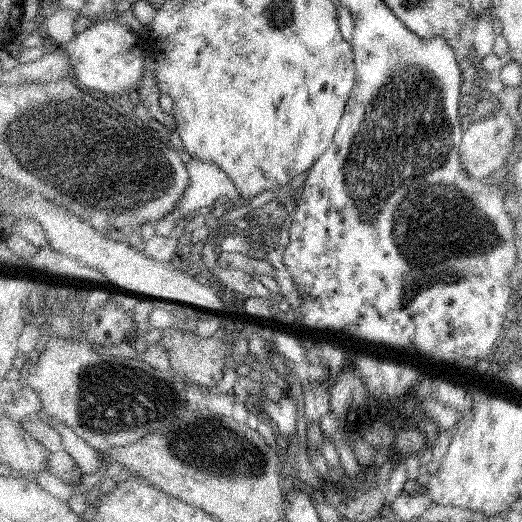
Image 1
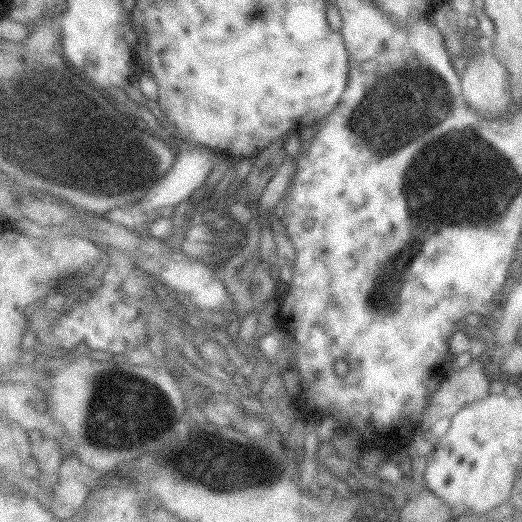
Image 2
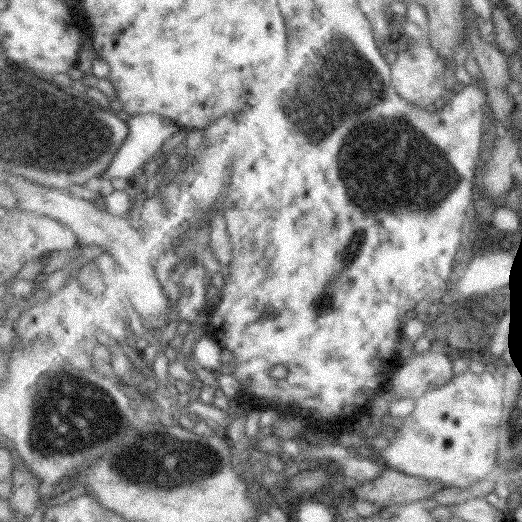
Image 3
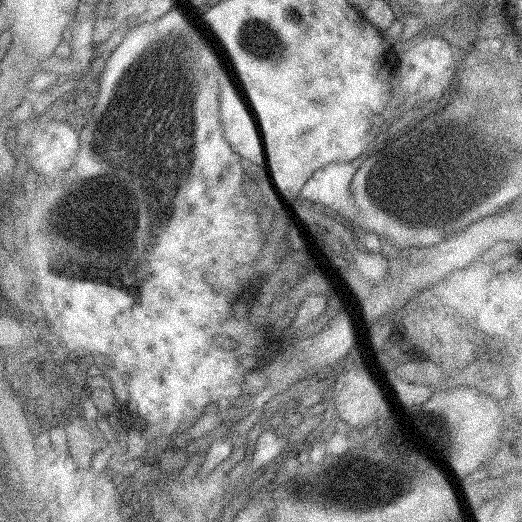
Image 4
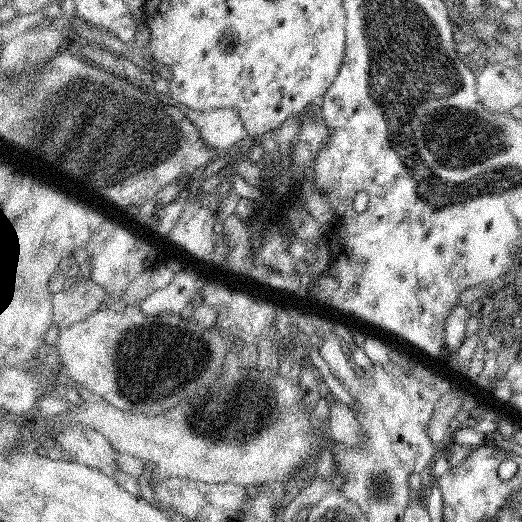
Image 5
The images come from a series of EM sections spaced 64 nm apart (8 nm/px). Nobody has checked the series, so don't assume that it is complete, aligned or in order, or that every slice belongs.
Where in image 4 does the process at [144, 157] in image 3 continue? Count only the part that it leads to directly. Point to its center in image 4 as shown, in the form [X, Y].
[330, 184]

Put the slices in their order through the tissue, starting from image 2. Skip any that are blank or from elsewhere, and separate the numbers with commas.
2, 3, 1, 4, 5

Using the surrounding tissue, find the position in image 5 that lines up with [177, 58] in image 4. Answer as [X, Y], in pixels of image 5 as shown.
[389, 17]

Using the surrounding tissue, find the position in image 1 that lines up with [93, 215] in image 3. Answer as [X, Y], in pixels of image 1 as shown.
[134, 256]

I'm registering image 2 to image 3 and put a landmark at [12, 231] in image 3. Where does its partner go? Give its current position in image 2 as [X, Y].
[47, 250]

